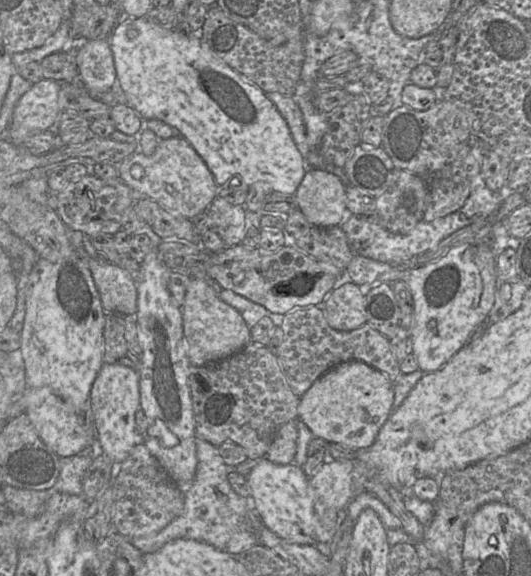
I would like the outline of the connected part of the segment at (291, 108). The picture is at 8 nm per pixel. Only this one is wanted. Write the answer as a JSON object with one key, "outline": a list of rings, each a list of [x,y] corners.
{"outline":[[[277,92],[266,93],[266,95],[286,120],[292,138],[307,162],[307,155],[310,151],[310,147],[307,144],[306,127],[301,109],[290,96],[285,96]]]}

